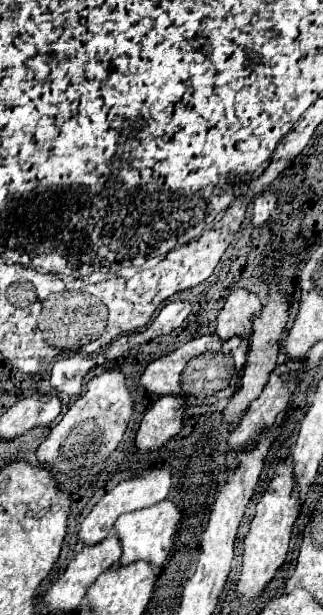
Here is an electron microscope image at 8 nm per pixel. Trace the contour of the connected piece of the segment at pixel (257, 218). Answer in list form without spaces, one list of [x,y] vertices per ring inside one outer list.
[[[266,191],[266,193],[262,193],[260,197],[256,197],[254,203],[252,203],[252,215],[250,215],[252,225],[254,225],[254,227],[260,227],[260,225],[270,217],[270,213],[272,213],[274,209],[276,209],[276,195],[274,195],[274,193]]]

